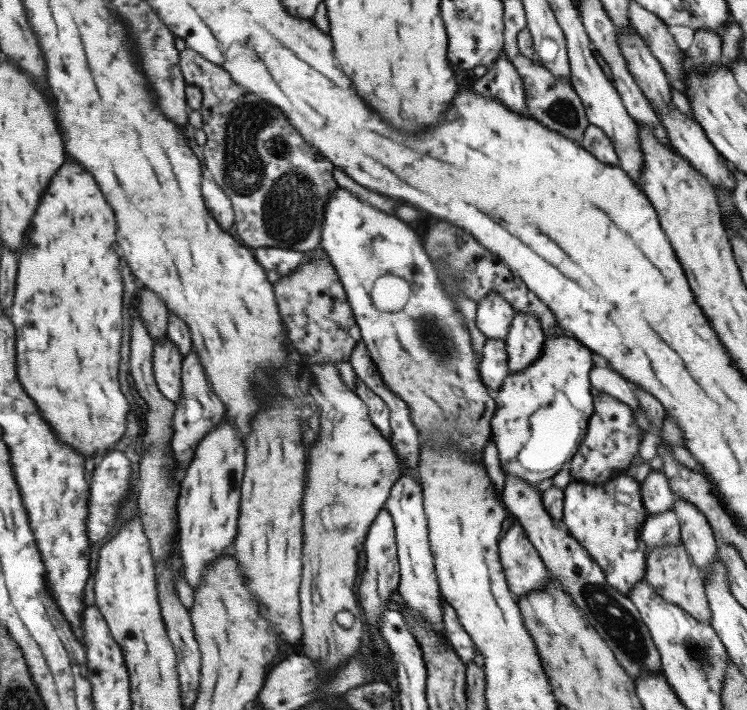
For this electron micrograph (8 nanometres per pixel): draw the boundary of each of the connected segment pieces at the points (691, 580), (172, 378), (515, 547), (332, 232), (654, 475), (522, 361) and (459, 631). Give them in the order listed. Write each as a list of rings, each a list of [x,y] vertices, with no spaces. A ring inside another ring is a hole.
[[[682,543],[647,548],[643,580],[647,581],[655,589],[655,593],[659,594],[667,603],[675,604],[695,620],[703,623],[708,623],[710,620],[701,572],[689,558]]]
[[[169,336],[156,339],[154,348],[154,370],[159,390],[175,402],[183,395],[183,353],[179,345]]]
[[[511,518],[500,539],[500,556],[508,585],[516,596],[546,588],[549,570],[526,528]]]
[[[337,187],[329,201],[325,224],[323,225],[322,250],[329,254],[331,262],[344,284],[354,315],[361,328],[362,339],[371,352],[377,369],[381,371],[386,384],[403,397],[413,409],[413,423],[419,429],[422,443],[457,443],[463,451],[471,451],[475,457],[483,457],[487,440],[492,438],[491,420],[497,410],[494,393],[485,386],[481,376],[481,359],[471,346],[471,334],[455,300],[447,292],[436,267],[417,232],[396,215],[387,214],[369,202],[361,200],[357,194]],[[395,274],[405,278],[411,285],[411,296],[403,309],[383,311],[373,300],[373,286],[377,278]]]
[[[650,471],[640,484],[641,502],[647,513],[661,513],[673,508],[671,489],[661,471]]]
[[[517,312],[506,340],[511,373],[519,373],[535,362],[545,343],[542,320],[535,313]]]
[[[442,600],[443,621],[447,630],[447,636],[456,652],[464,662],[475,660],[478,649],[471,638],[471,635],[461,625],[457,612],[446,600]]]

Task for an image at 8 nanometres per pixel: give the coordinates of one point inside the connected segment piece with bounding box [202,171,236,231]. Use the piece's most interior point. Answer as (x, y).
(218, 201)

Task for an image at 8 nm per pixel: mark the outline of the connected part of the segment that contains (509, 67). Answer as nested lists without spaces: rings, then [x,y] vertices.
[[[501,51],[497,60],[487,68],[486,73],[475,82],[475,91],[483,96],[499,99],[512,112],[528,116],[526,88],[515,63],[509,59],[507,51]]]

